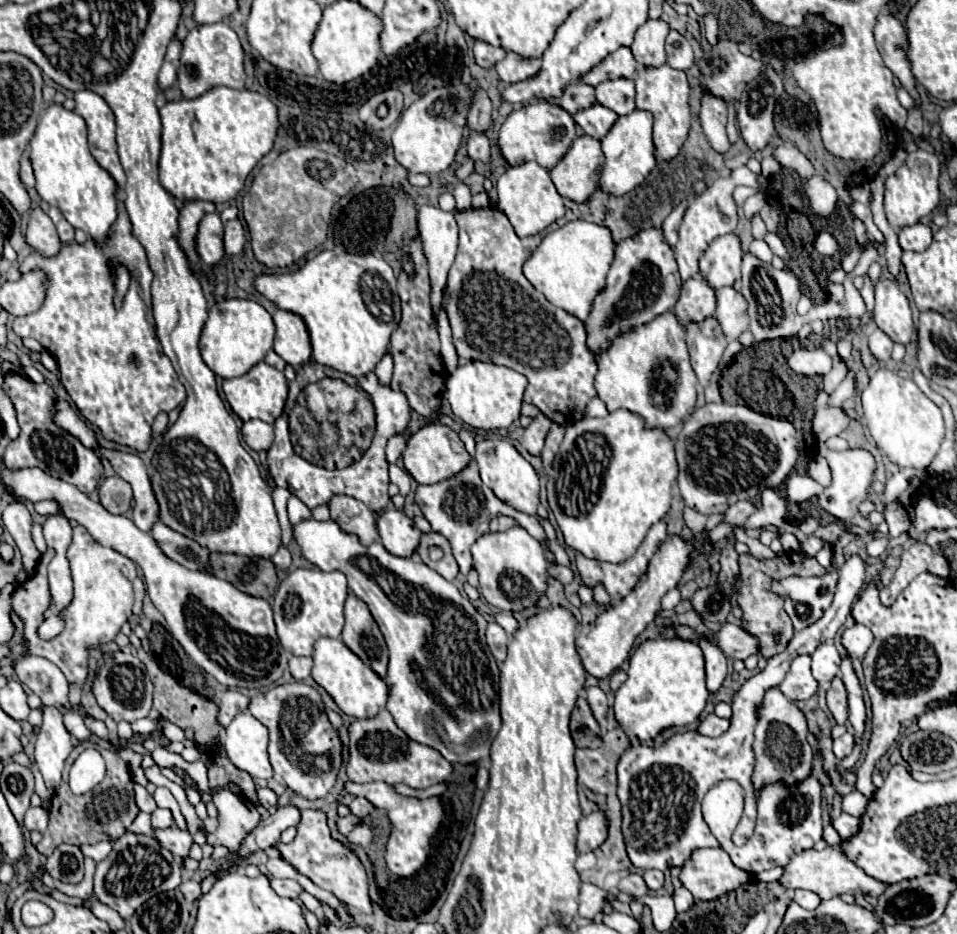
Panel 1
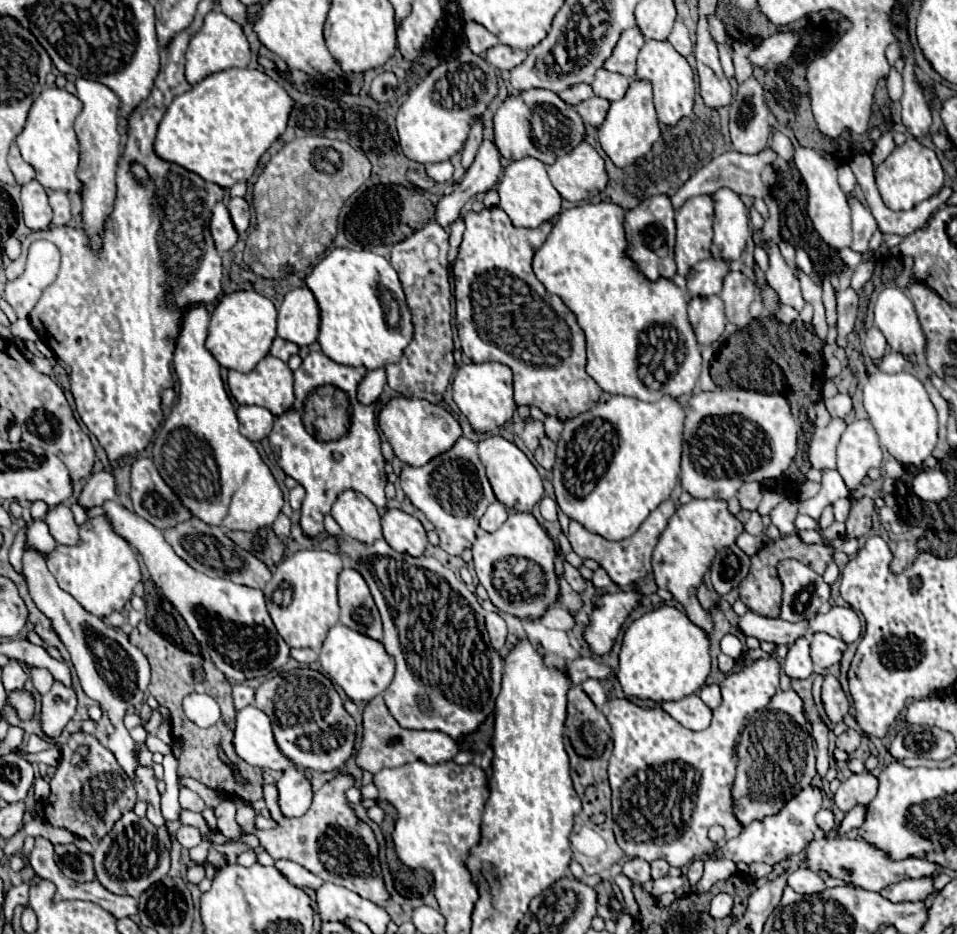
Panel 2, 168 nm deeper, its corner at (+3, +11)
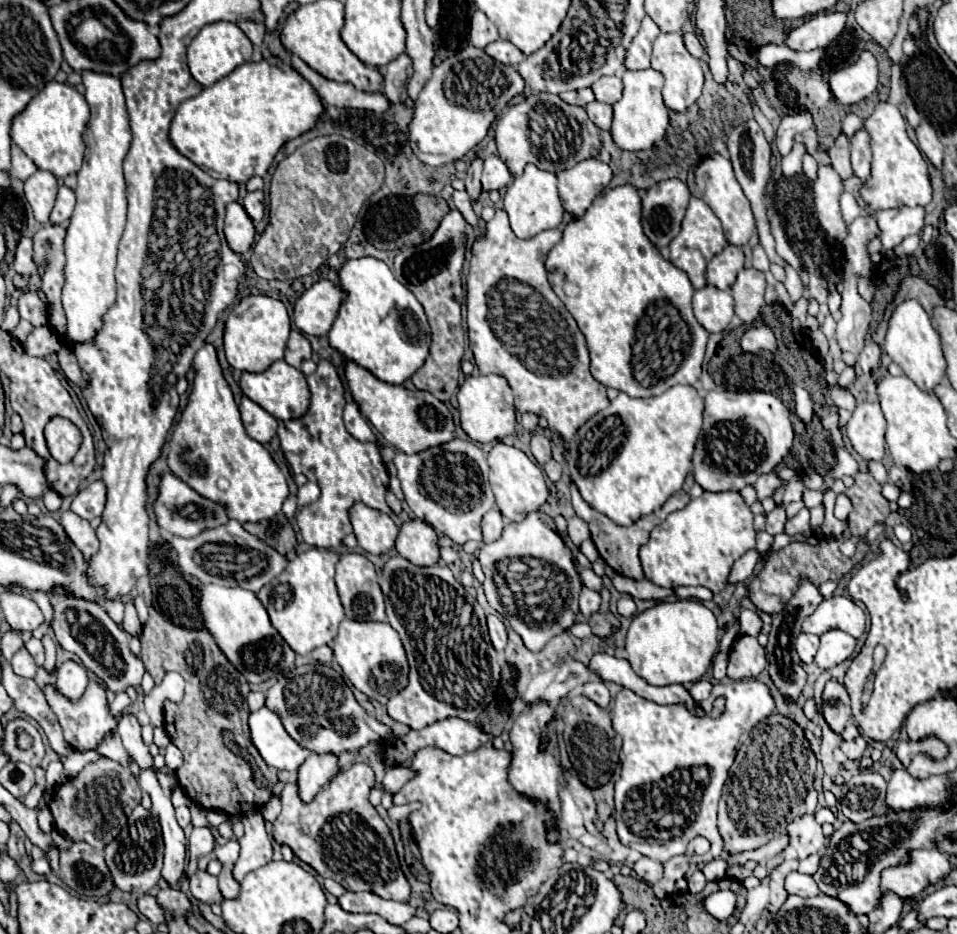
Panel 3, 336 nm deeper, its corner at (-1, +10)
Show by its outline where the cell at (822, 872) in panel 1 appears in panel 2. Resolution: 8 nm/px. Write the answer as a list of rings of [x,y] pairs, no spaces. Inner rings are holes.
[[[823,837],[821,841],[811,841],[809,847],[803,853],[803,865],[807,865],[809,869],[817,871],[823,869],[827,871],[831,877],[839,877],[851,885],[861,885],[867,891],[881,891],[887,885],[905,881],[905,879],[921,879],[921,877],[929,877],[937,871],[937,865],[927,861],[927,859],[901,859],[901,861],[893,861],[885,851],[877,849],[875,845],[857,839],[831,839],[831,837]],[[847,871],[851,871],[853,875],[849,875]]]

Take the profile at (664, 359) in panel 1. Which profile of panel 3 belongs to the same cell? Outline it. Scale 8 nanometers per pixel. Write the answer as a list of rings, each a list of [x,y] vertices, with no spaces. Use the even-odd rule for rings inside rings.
[[[617,186],[607,190],[603,196],[597,196],[593,200],[583,216],[573,218],[565,226],[561,242],[555,244],[547,254],[545,268],[553,292],[563,300],[567,310],[577,320],[579,330],[587,338],[587,346],[591,352],[591,376],[597,382],[625,392],[633,398],[659,396],[675,384],[697,384],[709,332],[693,316],[691,296],[695,290],[687,274],[665,260],[663,254],[643,234],[641,198],[633,186]],[[647,304],[651,304],[651,316],[645,316],[639,322],[639,316],[647,312]],[[631,366],[633,372],[653,372],[651,388],[643,388],[643,384],[631,380]]]

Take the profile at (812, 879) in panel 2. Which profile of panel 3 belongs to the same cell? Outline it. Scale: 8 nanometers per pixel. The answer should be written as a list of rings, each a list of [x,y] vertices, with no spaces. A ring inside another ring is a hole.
[[[791,872],[785,880],[785,890],[789,894],[797,894],[803,898],[811,898],[819,894],[819,886],[815,884],[813,876],[809,874],[801,874],[801,872]]]

